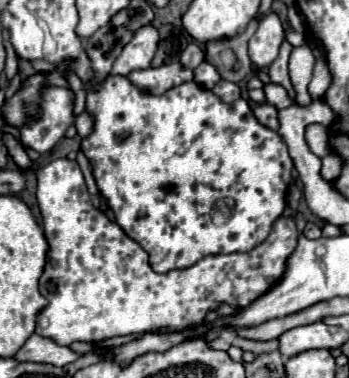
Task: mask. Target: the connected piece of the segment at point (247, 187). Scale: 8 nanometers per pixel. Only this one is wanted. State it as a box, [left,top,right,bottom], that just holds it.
[82,76,292,274]

